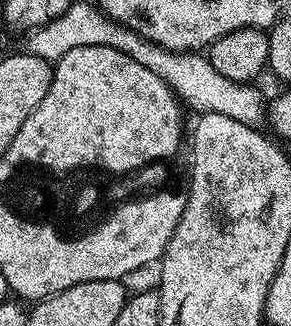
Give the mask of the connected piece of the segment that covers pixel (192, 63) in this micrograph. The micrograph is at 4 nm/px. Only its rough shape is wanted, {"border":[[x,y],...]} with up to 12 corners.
{"border":[[121,23],[117,39],[77,39],[127,53],[188,110],[266,122],[257,85],[236,83],[204,54],[167,51]]}

